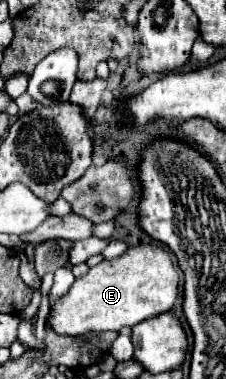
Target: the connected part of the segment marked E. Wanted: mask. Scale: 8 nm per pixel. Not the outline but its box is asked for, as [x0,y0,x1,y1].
[50,243,180,337]

